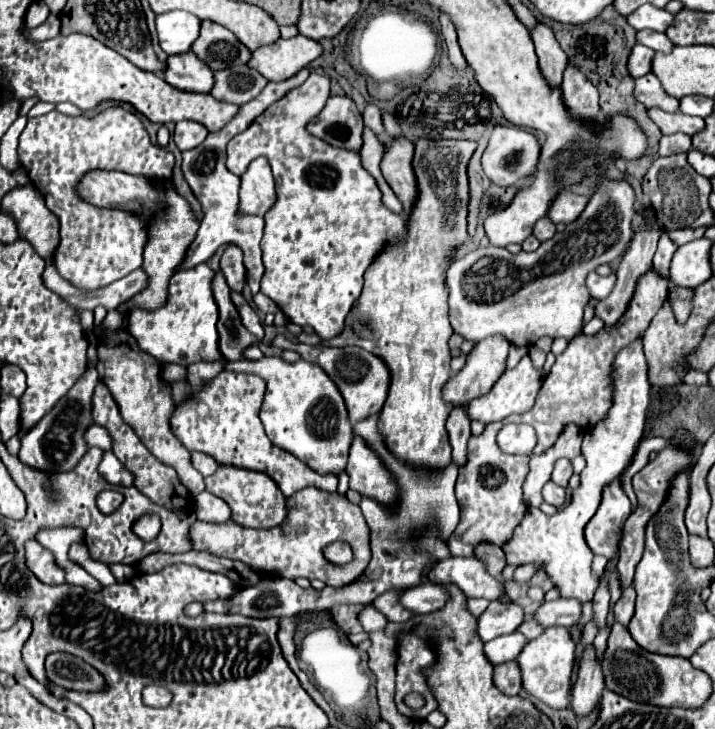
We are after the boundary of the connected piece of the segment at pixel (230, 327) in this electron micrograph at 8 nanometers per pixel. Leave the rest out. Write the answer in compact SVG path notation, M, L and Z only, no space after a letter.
M222 272L214 278L214 298L220 308L220 320L218 320L218 350L222 354L222 360L240 360L242 352L256 344L256 336L252 336L240 320L240 314L236 306L230 300L230 288L222 276Z

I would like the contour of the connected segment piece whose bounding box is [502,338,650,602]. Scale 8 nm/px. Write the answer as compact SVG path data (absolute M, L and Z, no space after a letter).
M640 338L634 340L634 344L626 346L622 352L618 352L614 366L614 404L610 408L610 416L602 420L602 424L594 426L582 442L582 456L586 458L586 468L580 474L580 488L574 490L570 504L558 510L554 516L546 516L538 508L530 508L526 512L526 520L518 524L514 540L510 540L506 548L502 548L508 564L544 562L546 574L552 578L554 586L560 588L560 596L578 598L582 602L592 600L594 590L598 588L598 578L590 570L594 554L590 554L590 548L584 540L584 526L596 514L602 500L602 490L632 464L636 446L642 440L646 412L650 404L650 382L646 376L648 364L642 352Z

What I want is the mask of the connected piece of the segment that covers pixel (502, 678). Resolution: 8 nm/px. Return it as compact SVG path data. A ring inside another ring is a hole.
M516 660L504 662L494 670L494 684L508 696L516 696L522 690L522 672Z

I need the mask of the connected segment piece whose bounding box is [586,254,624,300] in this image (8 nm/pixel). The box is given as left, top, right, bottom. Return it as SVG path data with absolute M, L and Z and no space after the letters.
M620 254L618 260L612 260L612 262L610 262L610 268L612 268L612 274L610 274L610 276L602 278L602 276L598 276L596 272L592 272L592 274L588 276L588 282L586 282L586 284L588 284L588 290L590 290L590 296L592 296L592 298L604 300L604 298L612 292L612 288L614 288L614 284L616 284L616 270L618 270L618 264L620 264L622 256L624 256L624 254Z

